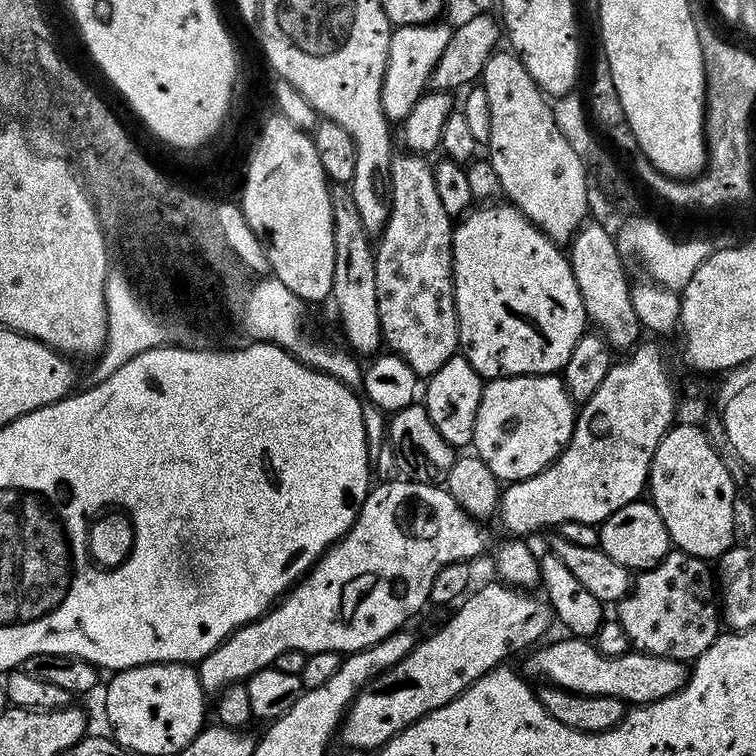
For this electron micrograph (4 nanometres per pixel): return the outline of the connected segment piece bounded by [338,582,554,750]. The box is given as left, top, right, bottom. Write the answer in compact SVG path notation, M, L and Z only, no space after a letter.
M503 582L495 583L482 585L473 596L465 595L462 600L464 605L433 636L428 636L425 640L423 637L416 647L410 650L410 654L402 658L402 662L376 677L367 685L366 690L357 692L338 729L339 739L344 739L352 748L379 750L429 712L444 708L453 698L461 696L479 676L484 676L493 668L503 665L507 656L522 651L527 644L535 645L535 640L554 624L552 609L543 599L535 600L531 591L521 590Z

